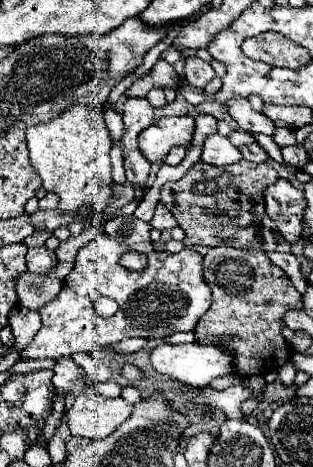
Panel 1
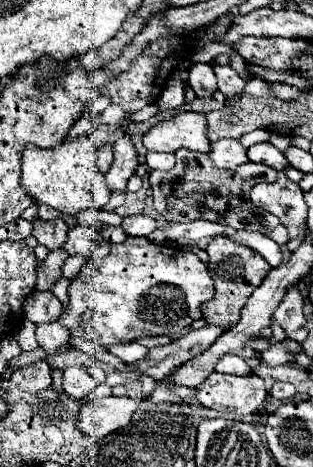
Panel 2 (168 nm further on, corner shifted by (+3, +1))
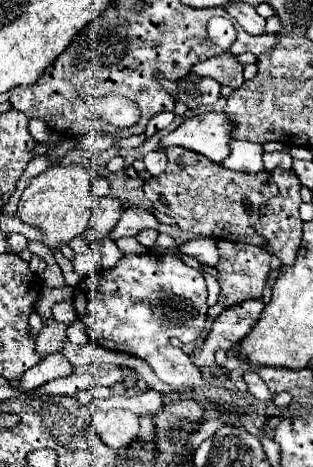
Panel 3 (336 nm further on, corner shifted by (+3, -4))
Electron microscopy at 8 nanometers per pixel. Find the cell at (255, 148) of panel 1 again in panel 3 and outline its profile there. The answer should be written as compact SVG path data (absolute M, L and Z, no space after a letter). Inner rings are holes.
M265 152L263 154L263 164L265 164L267 172L271 172L273 168L291 170L291 162L293 162L293 158L289 156L289 152Z

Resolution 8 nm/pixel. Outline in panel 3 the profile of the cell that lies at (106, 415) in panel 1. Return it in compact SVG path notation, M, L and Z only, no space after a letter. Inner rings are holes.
M97 410L93 426L109 448L123 448L139 434L139 418L129 410Z

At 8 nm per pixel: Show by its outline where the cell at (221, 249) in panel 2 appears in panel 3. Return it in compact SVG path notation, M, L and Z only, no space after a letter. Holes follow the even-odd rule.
M219 240L217 242L219 248L219 262L215 266L217 274L219 274L219 302L225 304L225 308L241 304L245 300L257 300L263 294L265 282L267 282L267 274L269 274L269 262L271 262L271 254L265 248L259 246L251 246L251 244L237 244L237 242L229 242L229 240Z

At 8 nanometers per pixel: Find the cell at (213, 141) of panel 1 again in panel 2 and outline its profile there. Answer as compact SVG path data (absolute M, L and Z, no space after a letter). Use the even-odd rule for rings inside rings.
M221 139L213 143L213 151L209 153L213 163L221 169L235 169L243 163L249 163L247 147L239 143L239 139Z

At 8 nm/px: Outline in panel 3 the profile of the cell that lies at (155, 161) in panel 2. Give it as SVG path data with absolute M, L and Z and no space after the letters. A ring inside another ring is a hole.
M155 150L155 152L145 154L143 162L147 166L147 172L151 172L153 176L159 176L167 168L167 160L165 160L165 152L163 150Z

